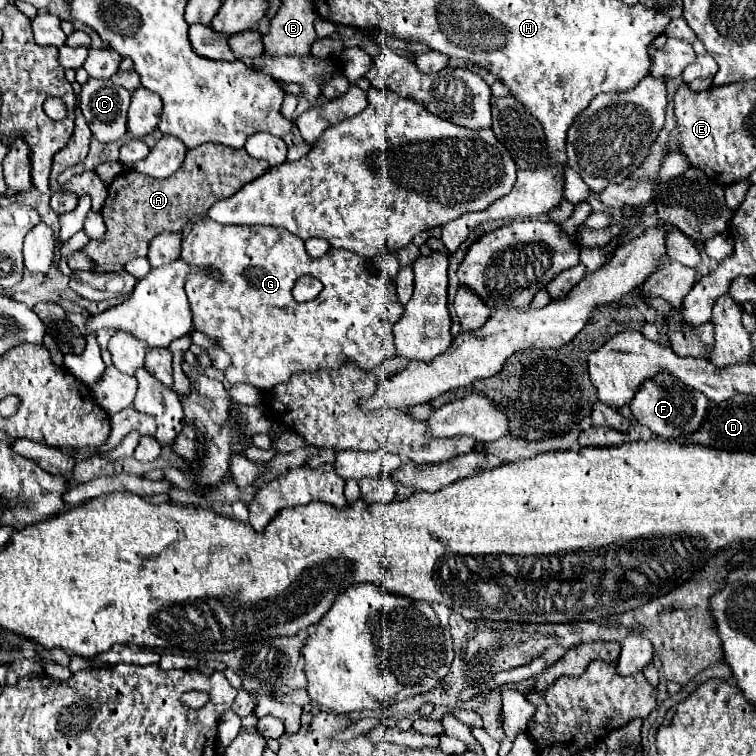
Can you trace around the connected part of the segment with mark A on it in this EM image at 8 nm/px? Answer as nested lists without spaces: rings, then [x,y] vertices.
[[[200,144],[188,150],[182,168],[166,178],[156,180],[140,172],[122,172],[110,186],[102,206],[102,216],[108,226],[102,242],[90,240],[82,252],[96,262],[96,272],[120,272],[128,260],[146,256],[150,240],[162,232],[182,232],[190,220],[206,216],[212,204],[230,198],[242,186],[262,176],[270,164],[256,160],[244,148],[236,150],[222,144]]]

